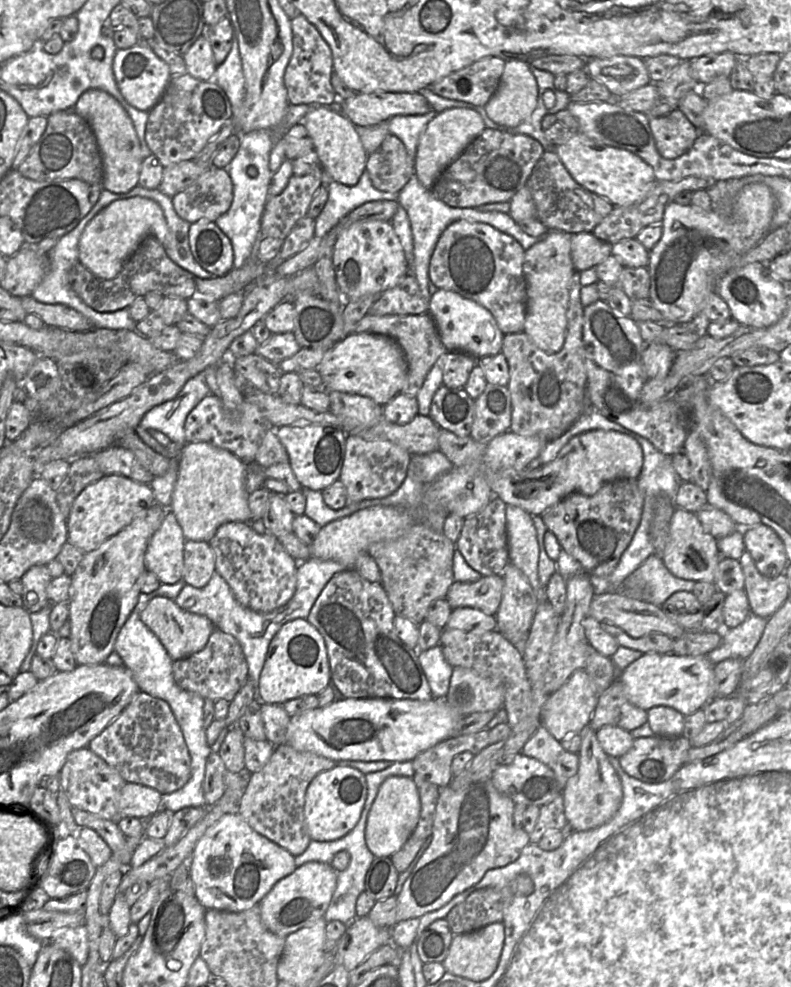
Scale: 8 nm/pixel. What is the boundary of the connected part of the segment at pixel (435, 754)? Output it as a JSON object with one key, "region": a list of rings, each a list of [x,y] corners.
{"region":[[[489,729],[477,733],[454,736],[420,753],[412,760],[416,778],[432,783],[439,788],[449,786],[453,773],[452,761],[462,752],[476,755],[489,744]]]}

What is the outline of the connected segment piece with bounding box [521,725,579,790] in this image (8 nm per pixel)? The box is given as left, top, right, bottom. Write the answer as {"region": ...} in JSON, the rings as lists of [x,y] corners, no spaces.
{"region":[[[542,725],[526,742],[521,753],[552,769],[561,790],[563,790],[567,780],[578,771],[578,754],[566,751],[561,742],[556,740]]]}

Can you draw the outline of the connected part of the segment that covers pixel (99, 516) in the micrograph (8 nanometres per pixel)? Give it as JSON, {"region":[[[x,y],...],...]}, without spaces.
{"region":[[[118,474],[104,475],[83,489],[74,500],[67,518],[68,541],[83,553],[95,550],[155,502],[154,492],[149,484]]]}

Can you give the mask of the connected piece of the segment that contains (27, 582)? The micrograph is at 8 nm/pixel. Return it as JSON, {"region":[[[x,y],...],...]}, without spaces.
{"region":[[[36,565],[31,567],[21,578],[21,583],[23,586],[23,592],[22,592],[22,600],[23,600],[23,607],[29,612],[29,613],[36,613],[43,609],[44,607],[48,606],[49,604],[55,604],[50,603],[48,596],[47,596],[47,587],[49,583],[52,580],[52,576],[48,570],[47,565]]]}

